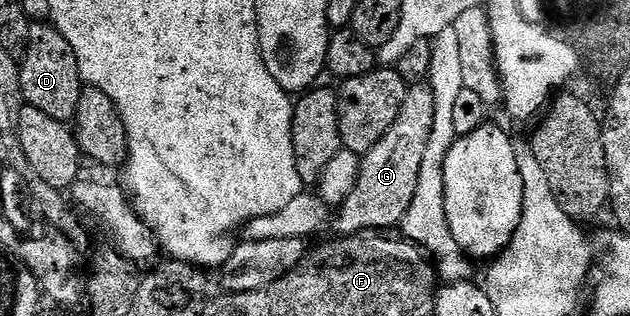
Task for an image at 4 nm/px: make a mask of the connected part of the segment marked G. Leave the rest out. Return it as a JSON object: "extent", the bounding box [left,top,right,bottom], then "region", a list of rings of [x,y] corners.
{"extent":[335,82,436,236],"region":[[[425,82],[415,83],[404,97],[404,105],[400,109],[396,121],[392,121],[392,129],[384,133],[380,141],[374,143],[367,155],[361,156],[362,168],[356,181],[356,189],[348,193],[348,197],[337,208],[335,227],[339,236],[361,235],[363,233],[382,233],[385,227],[397,228],[412,205],[412,197],[416,197],[416,185],[420,181],[420,165],[424,165],[424,152],[428,150],[428,137],[432,137],[432,121],[436,121],[436,97],[434,90]]]}

